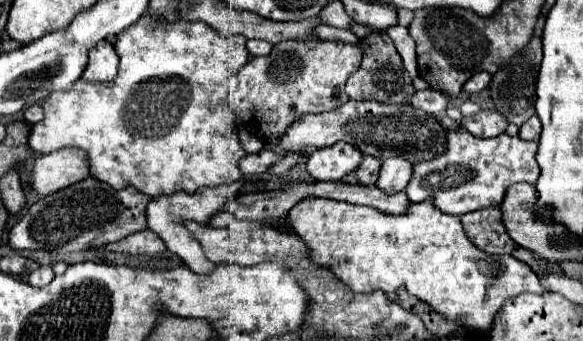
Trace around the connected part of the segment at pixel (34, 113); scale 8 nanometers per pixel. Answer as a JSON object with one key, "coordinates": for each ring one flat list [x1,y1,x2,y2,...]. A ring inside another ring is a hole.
{"coordinates":[[35,103,35,105,31,105,31,107,25,109,25,121,27,123,39,123,41,119,43,119,43,107,41,107,41,103]]}

